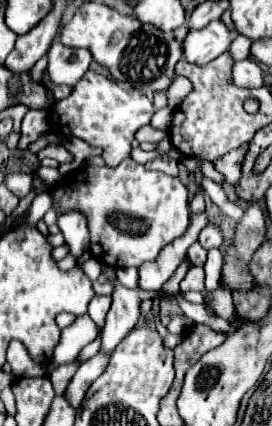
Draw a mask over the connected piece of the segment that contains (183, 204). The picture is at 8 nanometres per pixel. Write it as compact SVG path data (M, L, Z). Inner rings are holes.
M134 159L122 161L118 167L84 167L78 169L66 177L62 177L52 189L52 199L54 199L54 211L58 215L64 215L66 211L80 211L86 217L88 223L88 233L90 233L90 255L100 261L102 265L106 263L108 267L114 269L124 269L124 267L140 267L146 261L154 261L158 253L172 243L174 239L182 237L190 225L190 211L188 211L188 189L178 177L170 177L160 171L148 171L144 165L138 165ZM118 215L128 217L134 223L140 223L142 229L138 233L122 231L118 223Z

